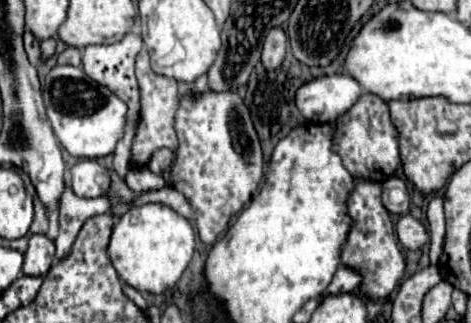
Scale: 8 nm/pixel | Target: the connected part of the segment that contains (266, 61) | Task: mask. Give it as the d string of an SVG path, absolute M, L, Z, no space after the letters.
M273 28L263 44L263 56L261 56L263 68L267 72L277 70L285 60L285 50L287 50L287 36L283 28Z

